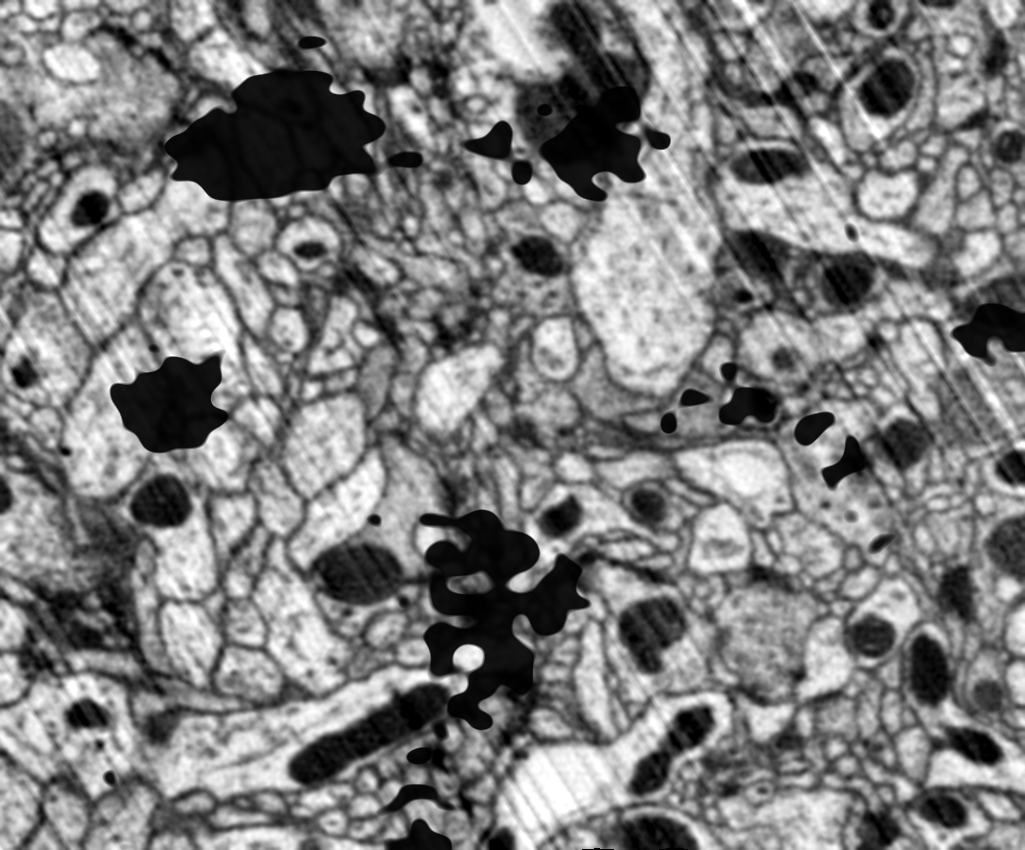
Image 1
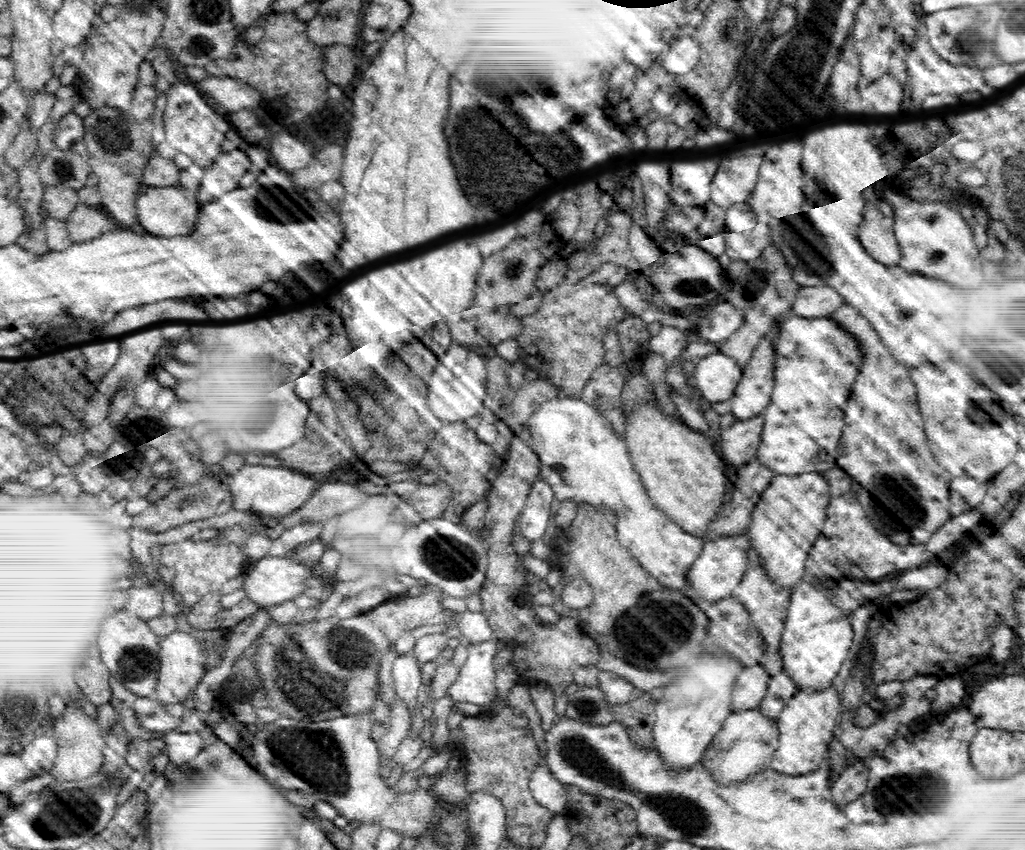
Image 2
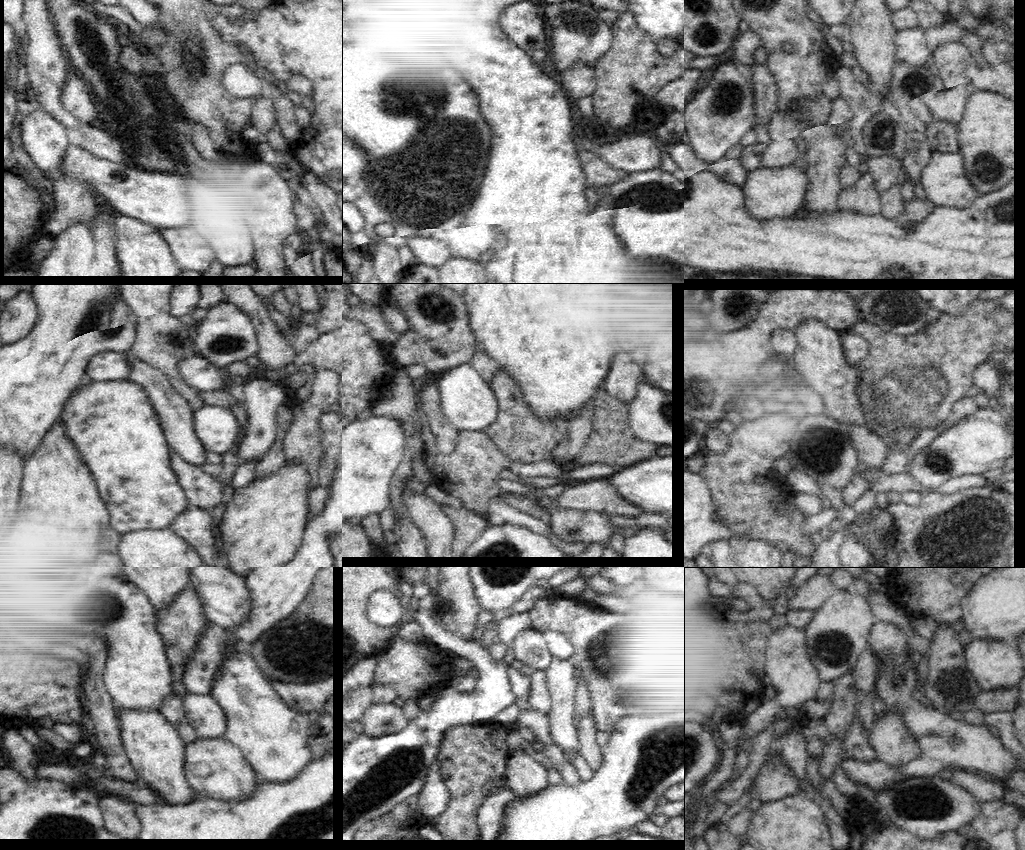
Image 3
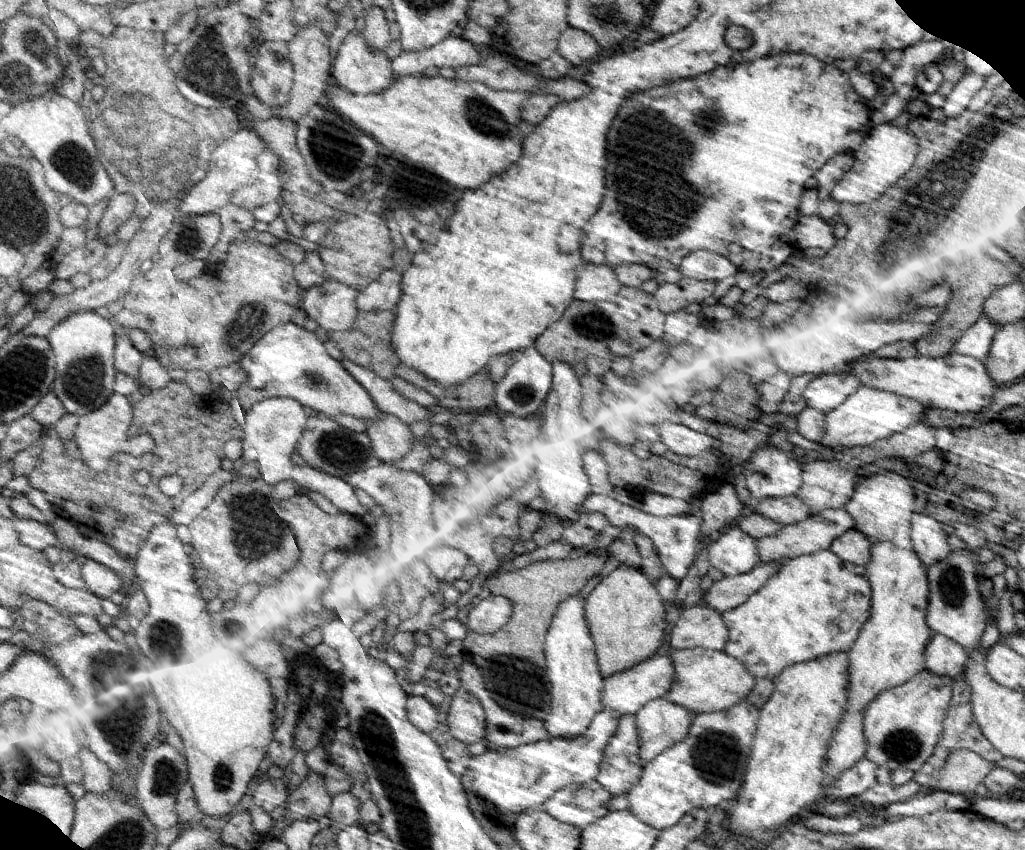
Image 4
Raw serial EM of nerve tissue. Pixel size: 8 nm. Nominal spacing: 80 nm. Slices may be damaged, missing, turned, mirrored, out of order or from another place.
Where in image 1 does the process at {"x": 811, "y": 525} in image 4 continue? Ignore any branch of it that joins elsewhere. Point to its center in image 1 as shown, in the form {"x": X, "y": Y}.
{"x": 249, "y": 290}

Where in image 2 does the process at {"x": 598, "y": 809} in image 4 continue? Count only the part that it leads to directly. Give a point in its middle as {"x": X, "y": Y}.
{"x": 749, "y": 692}

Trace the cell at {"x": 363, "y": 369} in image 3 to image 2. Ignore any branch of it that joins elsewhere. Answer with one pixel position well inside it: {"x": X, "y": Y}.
{"x": 563, "y": 343}

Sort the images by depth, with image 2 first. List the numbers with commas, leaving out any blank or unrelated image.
2, 3, 1, 4

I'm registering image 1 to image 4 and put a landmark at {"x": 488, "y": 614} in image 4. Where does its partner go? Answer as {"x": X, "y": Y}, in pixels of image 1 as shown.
{"x": 429, "y": 531}

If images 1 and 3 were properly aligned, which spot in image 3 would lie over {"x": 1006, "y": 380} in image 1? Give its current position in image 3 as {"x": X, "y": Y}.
{"x": 913, "y": 378}

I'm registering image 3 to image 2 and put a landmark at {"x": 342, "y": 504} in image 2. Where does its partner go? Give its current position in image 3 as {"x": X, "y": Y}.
{"x": 598, "y": 499}

